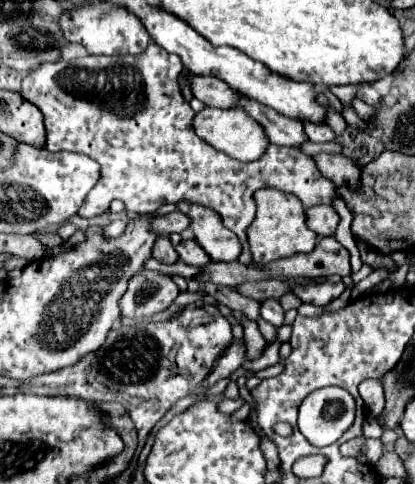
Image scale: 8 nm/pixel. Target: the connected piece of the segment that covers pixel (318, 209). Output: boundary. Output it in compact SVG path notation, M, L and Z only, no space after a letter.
M314 205L306 209L306 223L312 231L316 231L320 237L328 237L334 235L336 227L338 227L338 213L332 209L332 205Z

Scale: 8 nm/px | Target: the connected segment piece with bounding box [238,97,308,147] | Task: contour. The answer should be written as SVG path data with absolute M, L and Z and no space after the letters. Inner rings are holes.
M240 97L238 99L238 107L244 109L258 125L262 125L266 137L270 143L274 145L288 145L288 147L296 147L304 141L308 141L306 133L304 133L304 127L298 119L290 119L290 117L284 117L280 113L276 113L274 109L258 103L258 101L252 101L248 97Z

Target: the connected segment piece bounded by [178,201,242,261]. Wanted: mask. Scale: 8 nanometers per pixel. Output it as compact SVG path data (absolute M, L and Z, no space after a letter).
M178 201L178 211L182 211L190 219L190 229L194 239L202 245L202 249L210 255L212 261L236 261L242 247L230 229L224 227L220 215L210 207Z

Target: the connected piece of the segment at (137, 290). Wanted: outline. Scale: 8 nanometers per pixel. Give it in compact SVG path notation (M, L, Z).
M140 269L132 275L126 293L120 297L120 311L124 317L144 319L166 309L178 293L180 289L168 275Z

